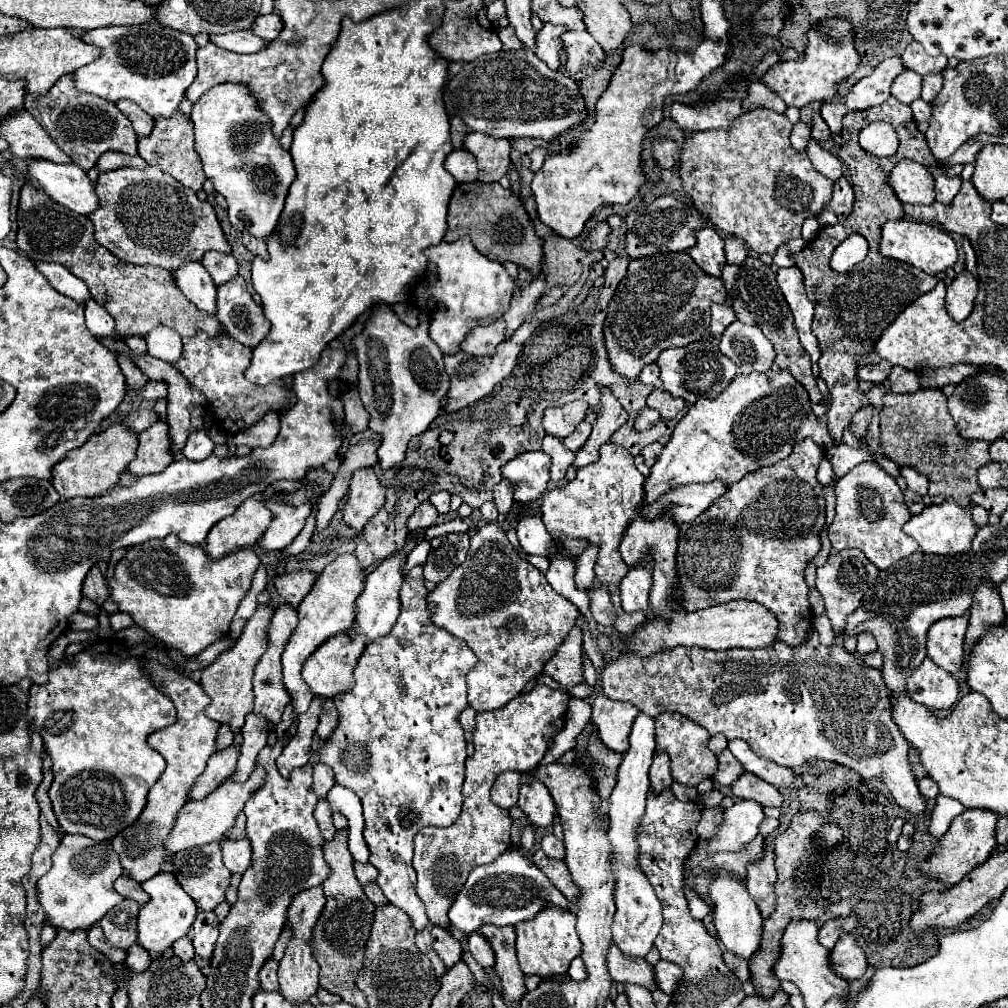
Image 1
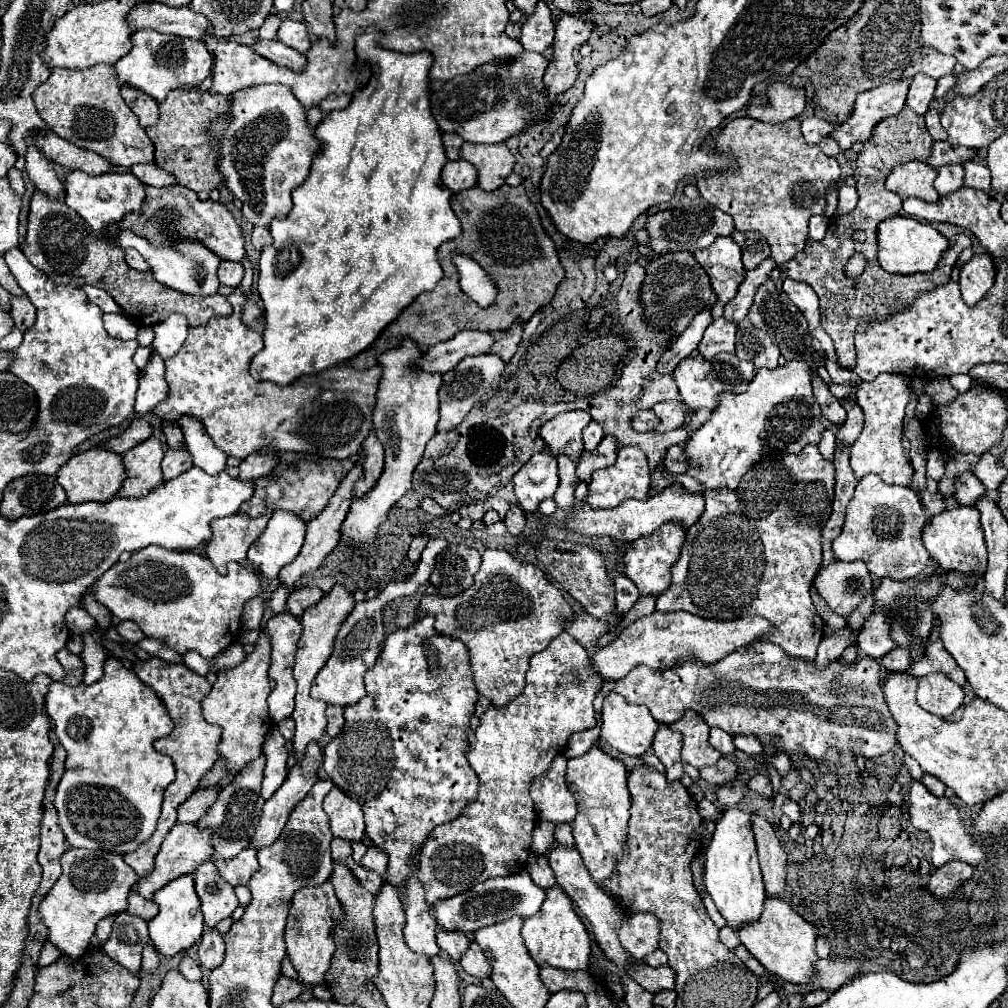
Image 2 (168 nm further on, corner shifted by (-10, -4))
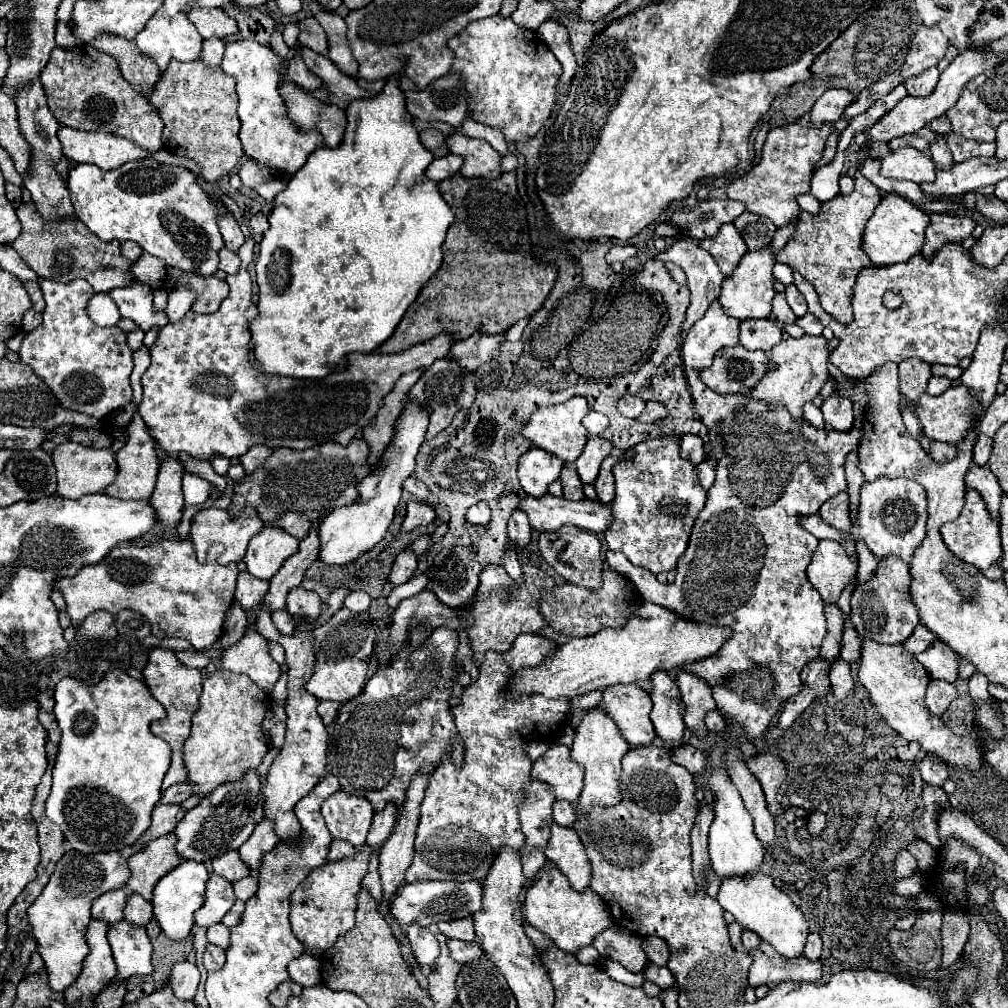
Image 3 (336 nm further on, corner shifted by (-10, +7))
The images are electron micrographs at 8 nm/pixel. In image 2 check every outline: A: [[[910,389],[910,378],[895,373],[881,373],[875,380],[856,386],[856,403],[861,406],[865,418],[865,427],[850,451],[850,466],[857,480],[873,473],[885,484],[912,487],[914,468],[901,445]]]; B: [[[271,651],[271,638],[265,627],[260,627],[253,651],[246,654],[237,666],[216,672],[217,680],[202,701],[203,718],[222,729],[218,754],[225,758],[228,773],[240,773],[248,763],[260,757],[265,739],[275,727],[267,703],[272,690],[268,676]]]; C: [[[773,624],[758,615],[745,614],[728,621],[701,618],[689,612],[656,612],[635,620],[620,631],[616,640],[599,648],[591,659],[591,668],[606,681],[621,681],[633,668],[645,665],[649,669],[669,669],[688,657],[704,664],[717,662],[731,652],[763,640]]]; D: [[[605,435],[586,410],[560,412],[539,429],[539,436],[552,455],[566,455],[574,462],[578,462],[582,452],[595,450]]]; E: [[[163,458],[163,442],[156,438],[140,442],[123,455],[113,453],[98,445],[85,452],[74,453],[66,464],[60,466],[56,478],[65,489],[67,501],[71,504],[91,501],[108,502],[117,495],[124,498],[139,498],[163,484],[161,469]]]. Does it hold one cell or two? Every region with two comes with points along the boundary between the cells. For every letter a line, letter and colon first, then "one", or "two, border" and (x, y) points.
A: one
B: one
C: one
D: two, border (592, 419), (583, 428), (581, 433), (584, 450)
E: two, border (123, 455), (125, 478), (120, 485), (118, 494)

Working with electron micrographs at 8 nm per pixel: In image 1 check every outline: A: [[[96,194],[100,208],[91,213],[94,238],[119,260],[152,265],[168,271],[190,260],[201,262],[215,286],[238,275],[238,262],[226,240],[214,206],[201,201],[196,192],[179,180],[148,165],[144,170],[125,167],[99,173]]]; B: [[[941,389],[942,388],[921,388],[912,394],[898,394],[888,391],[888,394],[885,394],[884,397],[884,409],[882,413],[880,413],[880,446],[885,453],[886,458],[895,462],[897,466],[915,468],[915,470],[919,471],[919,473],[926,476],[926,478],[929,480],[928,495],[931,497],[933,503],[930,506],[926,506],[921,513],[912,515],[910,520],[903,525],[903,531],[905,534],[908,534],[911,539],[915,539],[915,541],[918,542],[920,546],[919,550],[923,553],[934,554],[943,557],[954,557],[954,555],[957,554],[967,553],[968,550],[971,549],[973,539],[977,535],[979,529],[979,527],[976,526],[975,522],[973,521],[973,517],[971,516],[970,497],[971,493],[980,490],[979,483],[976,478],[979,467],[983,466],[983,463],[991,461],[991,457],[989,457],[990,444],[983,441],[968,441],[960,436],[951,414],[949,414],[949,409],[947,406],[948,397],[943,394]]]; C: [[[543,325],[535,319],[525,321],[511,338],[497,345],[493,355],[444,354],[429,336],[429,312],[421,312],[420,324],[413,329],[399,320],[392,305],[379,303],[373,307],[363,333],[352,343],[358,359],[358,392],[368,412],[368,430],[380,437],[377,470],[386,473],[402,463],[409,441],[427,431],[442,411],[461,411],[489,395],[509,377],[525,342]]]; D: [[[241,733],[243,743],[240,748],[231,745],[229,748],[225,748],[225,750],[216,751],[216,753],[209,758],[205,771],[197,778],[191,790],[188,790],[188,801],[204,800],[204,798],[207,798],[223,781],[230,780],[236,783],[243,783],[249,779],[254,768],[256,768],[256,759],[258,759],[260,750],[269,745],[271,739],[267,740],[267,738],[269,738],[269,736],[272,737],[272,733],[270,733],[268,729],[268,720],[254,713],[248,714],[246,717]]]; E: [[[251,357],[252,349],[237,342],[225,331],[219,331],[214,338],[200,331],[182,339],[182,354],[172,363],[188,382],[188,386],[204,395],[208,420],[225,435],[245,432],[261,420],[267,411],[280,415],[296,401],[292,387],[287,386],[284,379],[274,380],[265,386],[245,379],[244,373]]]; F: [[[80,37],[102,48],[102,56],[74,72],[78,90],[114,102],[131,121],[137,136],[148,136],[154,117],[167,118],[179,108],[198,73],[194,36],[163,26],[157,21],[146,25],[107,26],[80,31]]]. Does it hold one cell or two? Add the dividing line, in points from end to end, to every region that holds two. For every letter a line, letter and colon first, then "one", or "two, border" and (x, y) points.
A: two, border (231, 253), (209, 250), (200, 260)
B: two, border (933, 503), (951, 498), (959, 505), (970, 506)
C: two, border (443, 353), (443, 368), (447, 374), (449, 386), (441, 403), (442, 410)
D: two, border (240, 748), (235, 768), (228, 776), (229, 779)
E: one
F: two, border (116, 103), (121, 98), (131, 99), (153, 117)

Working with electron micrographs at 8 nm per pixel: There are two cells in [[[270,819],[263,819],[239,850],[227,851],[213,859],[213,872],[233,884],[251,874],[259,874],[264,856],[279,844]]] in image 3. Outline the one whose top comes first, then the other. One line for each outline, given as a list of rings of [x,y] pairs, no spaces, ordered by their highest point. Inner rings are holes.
[[[263,819],[259,825],[255,826],[251,837],[239,847],[239,856],[249,867],[249,871],[257,875],[261,870],[264,856],[270,851],[274,851],[279,842],[270,819]]]
[[[238,850],[227,851],[212,861],[213,872],[233,884],[252,874],[239,856]]]

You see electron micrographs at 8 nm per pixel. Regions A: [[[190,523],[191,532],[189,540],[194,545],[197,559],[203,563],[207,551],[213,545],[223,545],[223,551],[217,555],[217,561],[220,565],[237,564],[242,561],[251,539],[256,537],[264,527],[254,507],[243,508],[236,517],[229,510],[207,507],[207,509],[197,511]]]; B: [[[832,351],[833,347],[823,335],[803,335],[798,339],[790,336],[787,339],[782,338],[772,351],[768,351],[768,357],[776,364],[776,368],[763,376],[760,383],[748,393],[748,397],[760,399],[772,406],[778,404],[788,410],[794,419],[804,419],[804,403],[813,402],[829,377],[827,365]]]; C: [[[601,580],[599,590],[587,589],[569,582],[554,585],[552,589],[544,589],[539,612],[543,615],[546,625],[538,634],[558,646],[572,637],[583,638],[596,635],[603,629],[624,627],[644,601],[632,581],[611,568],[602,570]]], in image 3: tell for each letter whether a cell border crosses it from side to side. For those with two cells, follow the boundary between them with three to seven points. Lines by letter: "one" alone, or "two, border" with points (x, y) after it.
A: one
B: one
C: one

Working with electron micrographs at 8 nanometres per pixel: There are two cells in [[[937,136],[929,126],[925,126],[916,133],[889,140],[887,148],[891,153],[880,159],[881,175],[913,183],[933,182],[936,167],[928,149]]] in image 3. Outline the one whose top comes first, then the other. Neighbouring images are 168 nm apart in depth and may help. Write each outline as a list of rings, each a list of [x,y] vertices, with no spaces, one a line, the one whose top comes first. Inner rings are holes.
[[[929,126],[923,127],[916,133],[910,133],[907,135],[902,135],[902,137],[896,137],[887,142],[887,148],[889,151],[895,151],[899,147],[914,147],[923,153],[928,153],[929,146],[931,142],[934,142],[938,134],[933,133]]]
[[[905,146],[880,159],[880,172],[890,179],[931,183],[936,176],[936,167],[929,153]]]

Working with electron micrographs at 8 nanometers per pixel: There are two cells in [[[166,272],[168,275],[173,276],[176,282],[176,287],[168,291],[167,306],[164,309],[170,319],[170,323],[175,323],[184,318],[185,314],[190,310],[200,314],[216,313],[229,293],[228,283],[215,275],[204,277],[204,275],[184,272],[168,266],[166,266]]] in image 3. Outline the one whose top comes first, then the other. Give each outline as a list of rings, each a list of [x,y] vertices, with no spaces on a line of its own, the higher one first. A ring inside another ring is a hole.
[[[166,266],[166,272],[175,278],[176,287],[191,287],[198,293],[192,311],[200,314],[216,313],[229,293],[228,283],[215,275],[204,277],[204,275],[184,272],[168,266]]]
[[[179,286],[168,291],[167,306],[164,309],[170,319],[175,323],[184,318],[188,311],[192,310],[193,304],[197,301],[198,293],[191,287]]]

